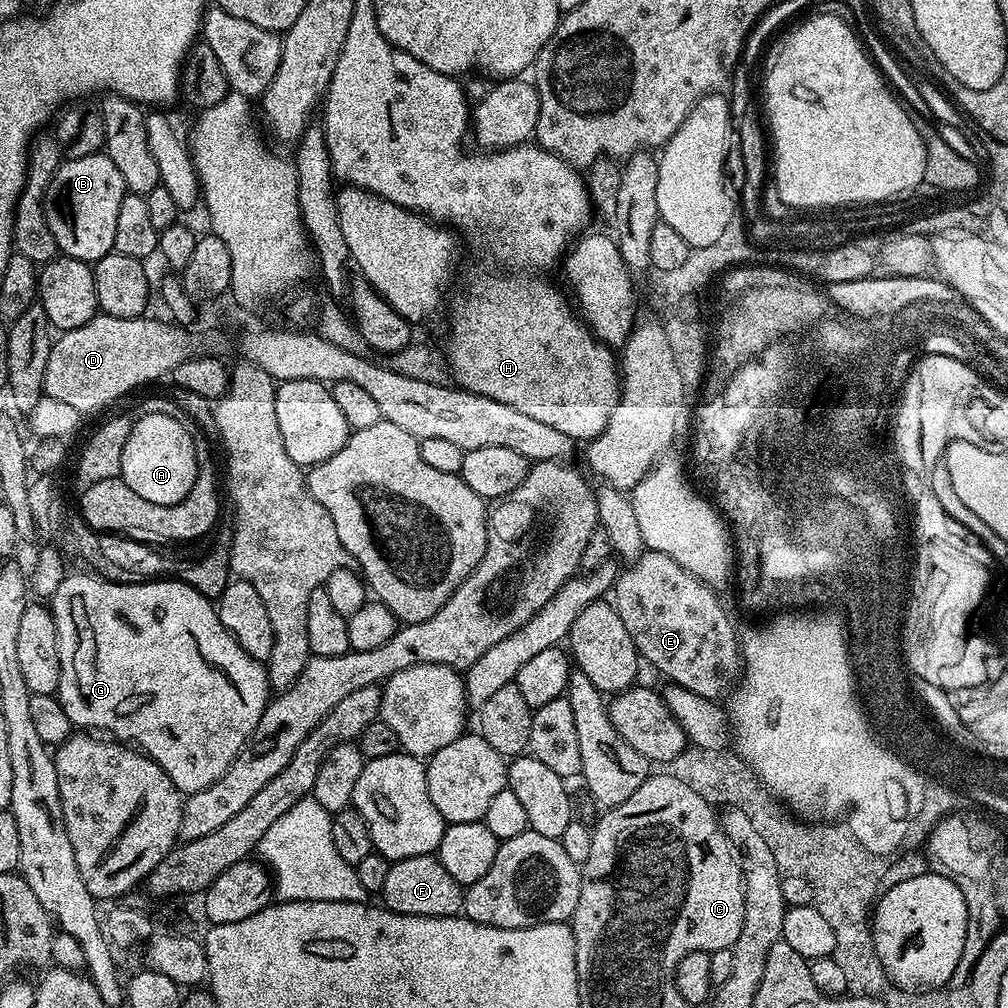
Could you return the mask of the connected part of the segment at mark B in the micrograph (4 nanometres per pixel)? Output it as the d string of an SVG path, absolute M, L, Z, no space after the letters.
M92 152L89 156L65 159L60 169L52 176L50 186L46 190L44 199L44 213L46 226L50 226L50 234L54 234L57 249L63 255L79 260L95 262L114 249L114 229L118 223L118 210L122 207L122 198L126 189L122 182L122 174L118 174L118 166L110 162L110 158L103 152Z

